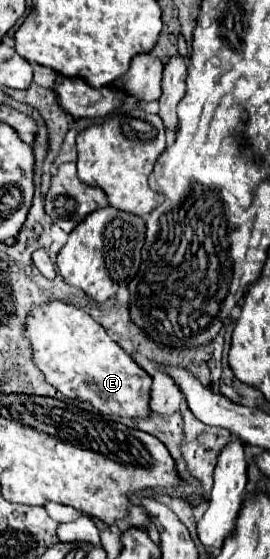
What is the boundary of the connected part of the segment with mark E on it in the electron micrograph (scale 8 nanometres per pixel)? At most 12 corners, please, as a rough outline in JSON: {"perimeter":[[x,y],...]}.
{"perimeter":[[35,307],[33,361],[65,397],[149,419],[151,377],[83,309]]}

